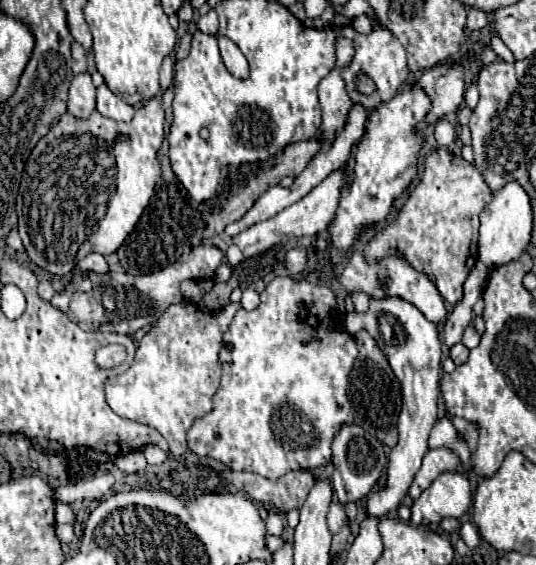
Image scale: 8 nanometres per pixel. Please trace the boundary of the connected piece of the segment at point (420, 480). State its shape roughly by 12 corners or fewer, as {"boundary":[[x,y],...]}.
{"boundary":[[447,448],[425,454],[409,488],[413,500],[445,470],[463,472],[461,460]]}

